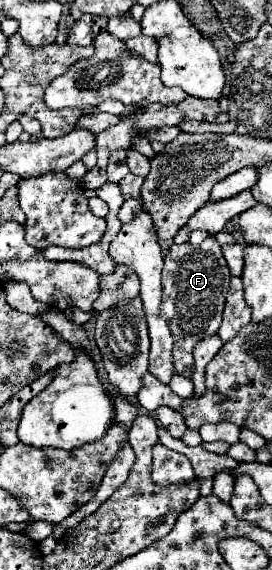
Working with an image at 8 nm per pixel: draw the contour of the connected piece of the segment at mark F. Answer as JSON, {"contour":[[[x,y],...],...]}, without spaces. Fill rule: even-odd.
{"contour":[[[209,234],[199,246],[191,246],[191,244],[173,244],[165,256],[165,268],[163,268],[163,302],[161,302],[161,316],[167,320],[171,334],[175,338],[173,344],[173,364],[175,364],[175,372],[181,376],[191,376],[191,372],[195,370],[195,362],[193,362],[193,350],[195,346],[205,340],[207,336],[217,334],[219,326],[221,326],[221,314],[223,314],[223,306],[225,306],[225,296],[229,290],[229,268],[227,262],[223,258],[221,246],[217,244],[215,236]]]}

